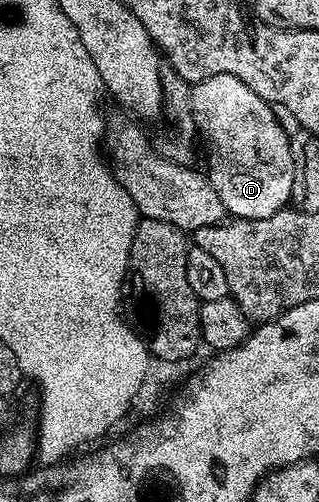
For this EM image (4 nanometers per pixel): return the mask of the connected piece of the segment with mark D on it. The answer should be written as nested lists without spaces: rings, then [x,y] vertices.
[[[216,74],[212,78],[204,78],[191,87],[190,93],[195,129],[210,147],[208,179],[220,202],[224,202],[227,213],[240,220],[255,220],[268,218],[287,207],[292,194],[294,163],[290,137],[287,129],[282,129],[281,122],[274,117],[275,109],[261,100],[255,92],[248,90],[248,86],[244,86],[244,82],[240,82],[240,78],[232,74]]]

